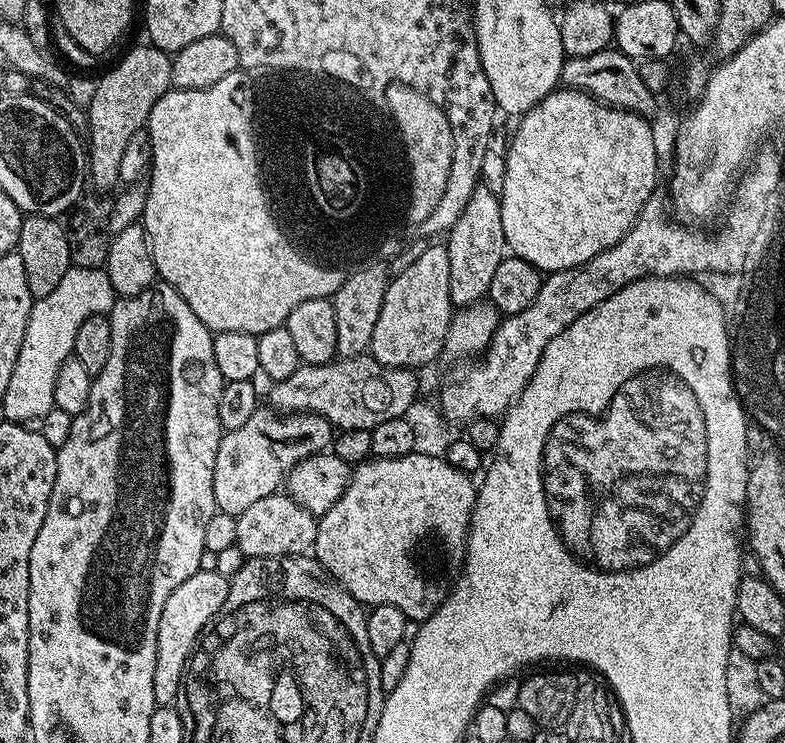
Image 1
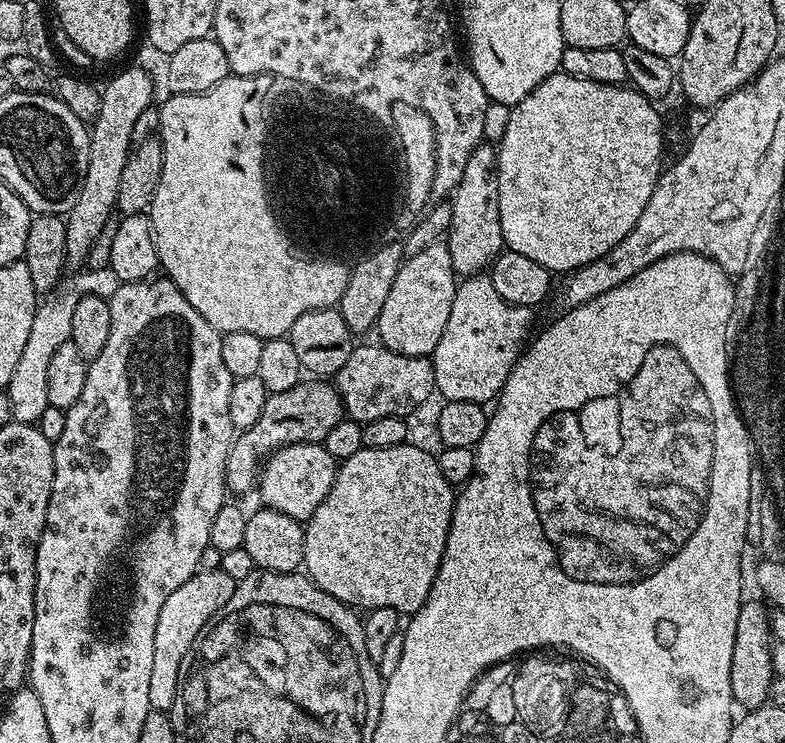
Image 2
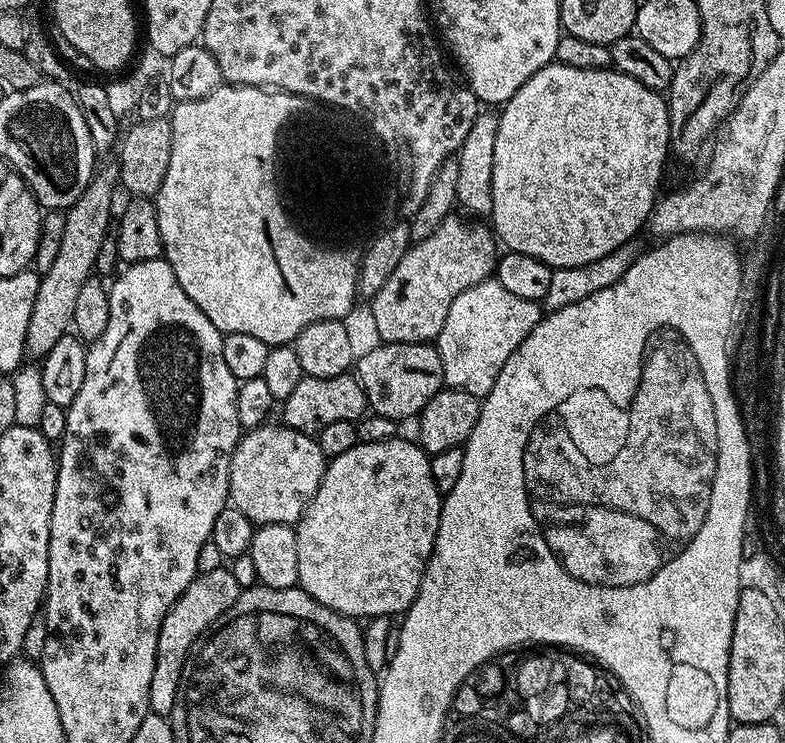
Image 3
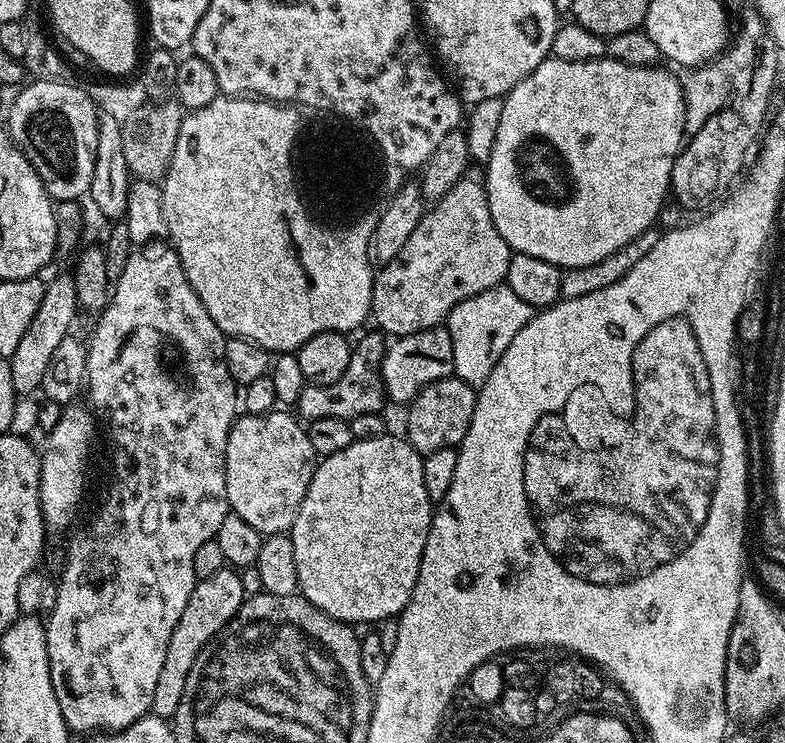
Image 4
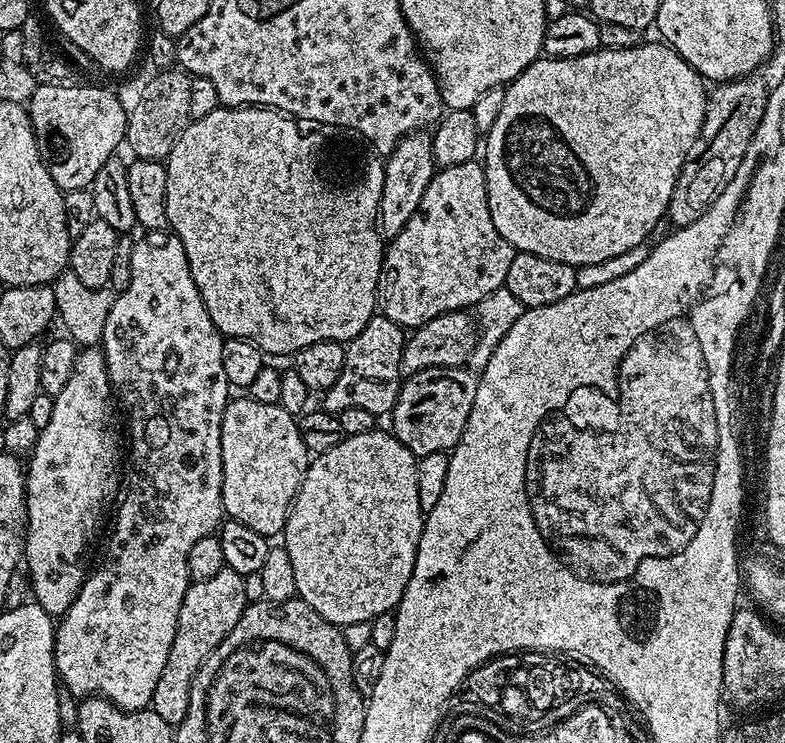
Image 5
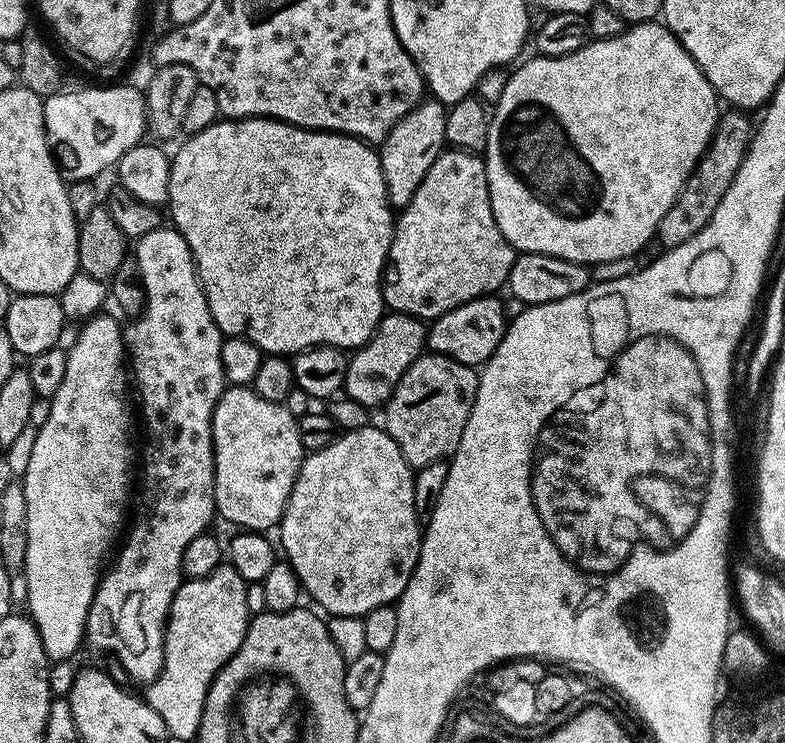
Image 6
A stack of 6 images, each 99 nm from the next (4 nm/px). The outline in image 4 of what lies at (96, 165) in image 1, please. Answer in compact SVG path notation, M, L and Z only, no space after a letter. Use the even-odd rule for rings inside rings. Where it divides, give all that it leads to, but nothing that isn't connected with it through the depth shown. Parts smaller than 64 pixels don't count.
M71 274L56 276L45 283L42 306L38 306L38 314L34 314L30 327L26 334L22 334L22 339L18 341L18 347L10 358L11 381L14 382L17 397L28 398L40 392L42 378L46 375L46 365L50 363L54 349L61 344L62 338L73 331L72 323L76 320L79 308L78 294L74 290L74 278Z

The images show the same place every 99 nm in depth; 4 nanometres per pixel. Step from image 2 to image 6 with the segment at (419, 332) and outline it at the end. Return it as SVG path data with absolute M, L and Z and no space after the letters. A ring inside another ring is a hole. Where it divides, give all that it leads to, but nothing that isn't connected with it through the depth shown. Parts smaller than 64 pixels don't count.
M445 150L434 166L430 166L426 178L422 178L422 186L418 186L414 198L410 198L395 221L382 277L384 303L391 311L410 314L425 322L434 321L474 298L499 293L499 288L507 285L517 255L496 225L483 155L467 150Z

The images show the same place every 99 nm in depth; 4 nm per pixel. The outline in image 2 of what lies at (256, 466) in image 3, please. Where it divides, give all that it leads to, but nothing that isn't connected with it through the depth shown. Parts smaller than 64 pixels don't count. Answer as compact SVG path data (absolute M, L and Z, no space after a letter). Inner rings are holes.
M291 444L285 448L279 448L264 461L258 473L259 503L265 508L273 508L282 514L290 514L290 518L301 522L307 522L318 510L322 498L330 494L330 486L336 477L338 462L330 454L326 454L323 444Z

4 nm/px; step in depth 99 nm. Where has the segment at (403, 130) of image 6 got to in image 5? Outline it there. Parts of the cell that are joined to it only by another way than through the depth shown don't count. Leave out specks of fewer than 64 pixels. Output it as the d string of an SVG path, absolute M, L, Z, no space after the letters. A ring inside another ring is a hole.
M427 131L411 132L403 136L394 146L394 150L383 161L384 181L382 182L382 198L380 199L380 214L378 227L381 237L390 242L414 218L418 210L418 202L422 202L422 194L426 194L426 186L430 186L433 176L438 171L438 165L432 156L432 137Z

